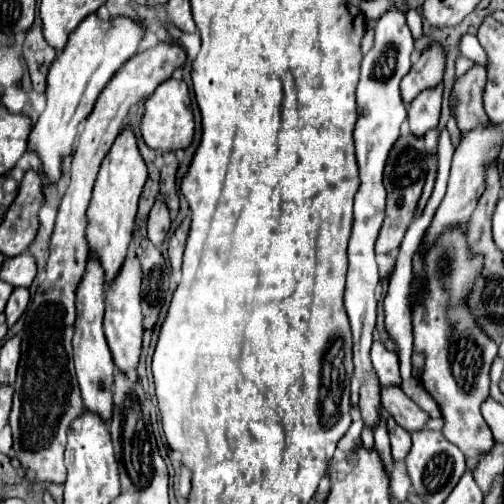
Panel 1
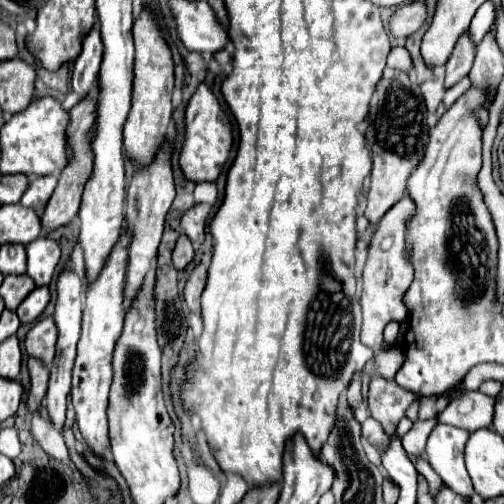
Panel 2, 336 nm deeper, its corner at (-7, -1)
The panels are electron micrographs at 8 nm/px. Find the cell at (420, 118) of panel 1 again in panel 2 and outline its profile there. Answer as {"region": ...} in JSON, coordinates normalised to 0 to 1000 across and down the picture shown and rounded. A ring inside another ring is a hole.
{"region":[[[923,63],[911,75],[899,107],[891,111],[891,119],[883,127],[883,175],[903,171],[915,155],[923,155],[931,147],[931,139],[938,131],[938,115],[942,115],[942,91],[931,79],[931,67]]]}

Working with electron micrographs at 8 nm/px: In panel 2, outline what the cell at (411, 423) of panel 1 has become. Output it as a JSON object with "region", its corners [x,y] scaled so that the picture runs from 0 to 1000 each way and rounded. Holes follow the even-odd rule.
{"region":[[[915,778],[867,825],[867,837],[942,857],[978,837],[978,802],[982,790],[962,786],[958,778]]]}

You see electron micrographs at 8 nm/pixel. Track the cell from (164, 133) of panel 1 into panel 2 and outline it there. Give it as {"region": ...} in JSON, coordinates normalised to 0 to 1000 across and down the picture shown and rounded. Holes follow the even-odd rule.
{"region":[[[395,167],[367,214],[367,282],[355,306],[355,333],[363,349],[379,361],[395,361],[395,357],[423,361],[438,345],[454,313],[458,286],[462,286],[462,266],[458,266],[458,242],[450,226],[435,210],[419,179],[407,167]]]}

